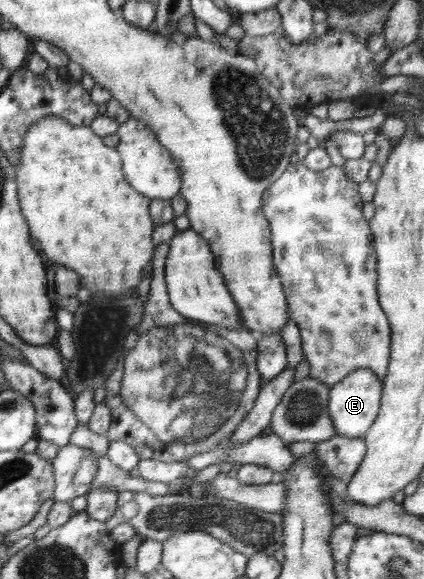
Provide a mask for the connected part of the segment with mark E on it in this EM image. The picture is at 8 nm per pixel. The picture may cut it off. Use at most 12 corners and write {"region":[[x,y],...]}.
{"region":[[355,369],[329,391],[335,434],[361,437],[377,418],[383,383]]}

